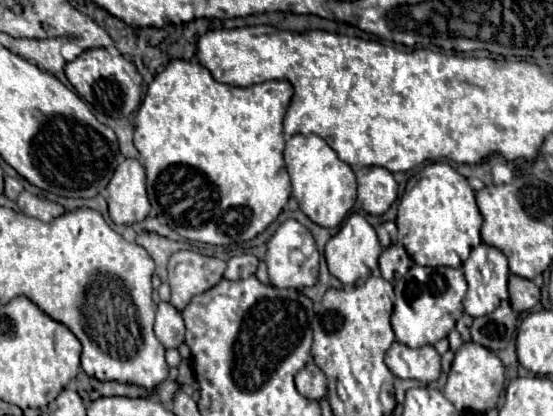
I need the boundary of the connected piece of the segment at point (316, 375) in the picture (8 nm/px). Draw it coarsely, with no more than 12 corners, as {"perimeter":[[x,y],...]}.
{"perimeter":[[310,360],[296,374],[302,396],[320,400],[326,394],[326,376]]}

